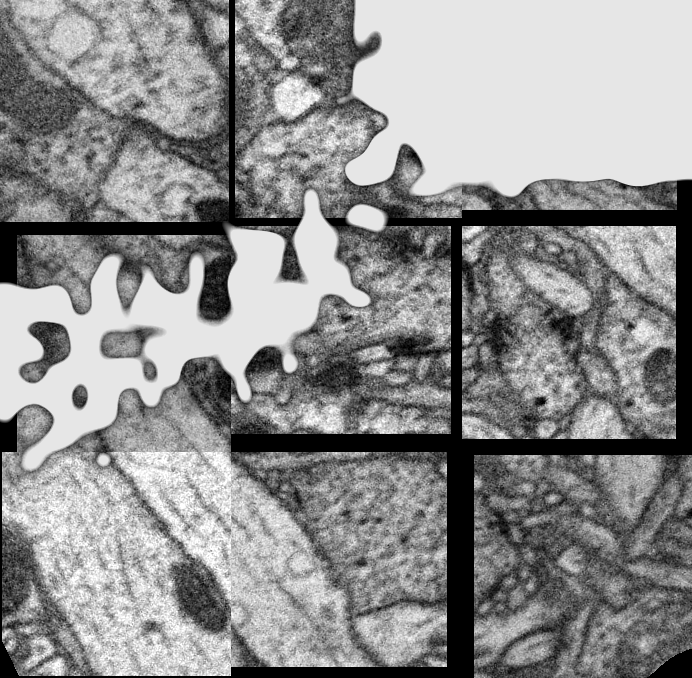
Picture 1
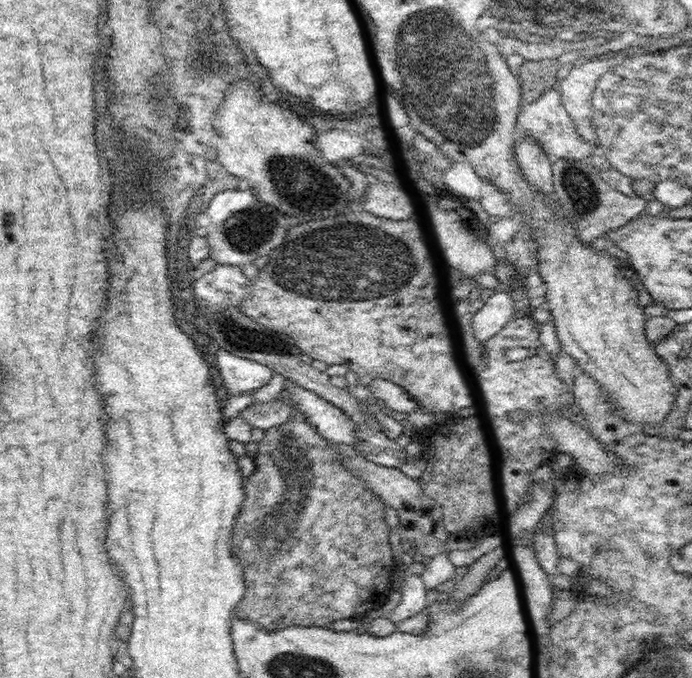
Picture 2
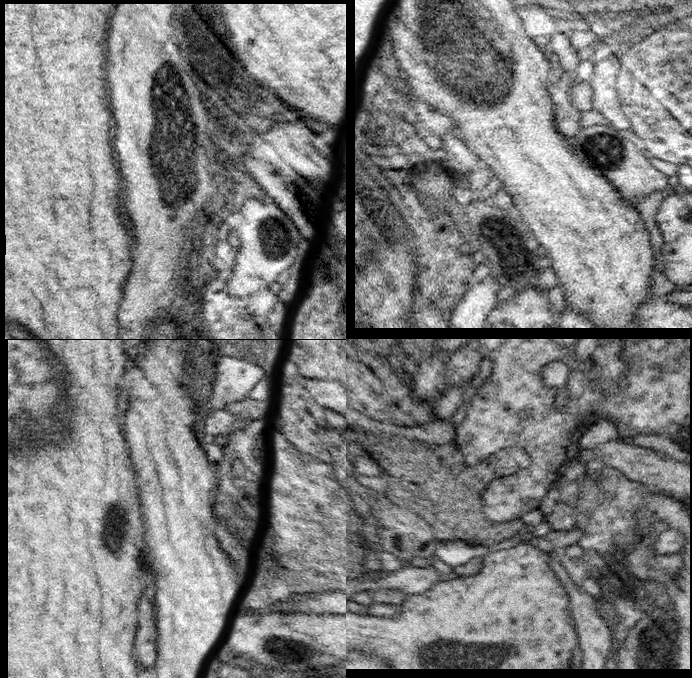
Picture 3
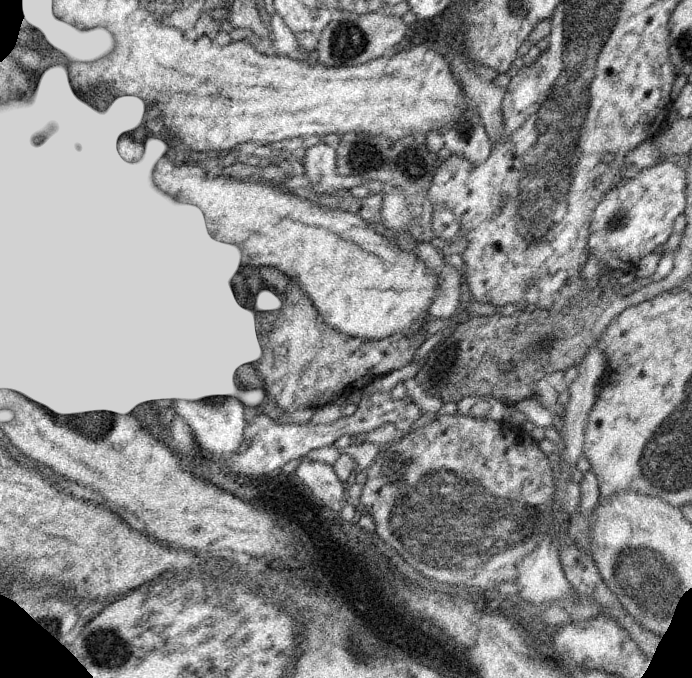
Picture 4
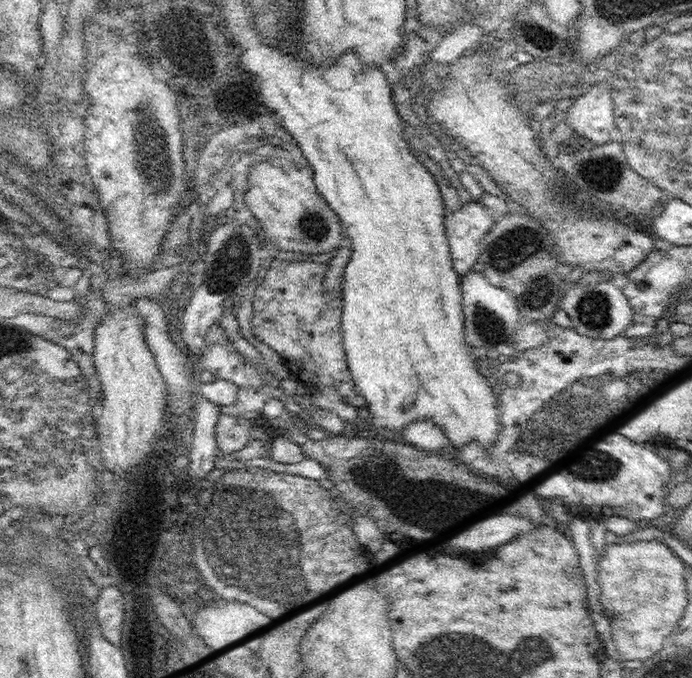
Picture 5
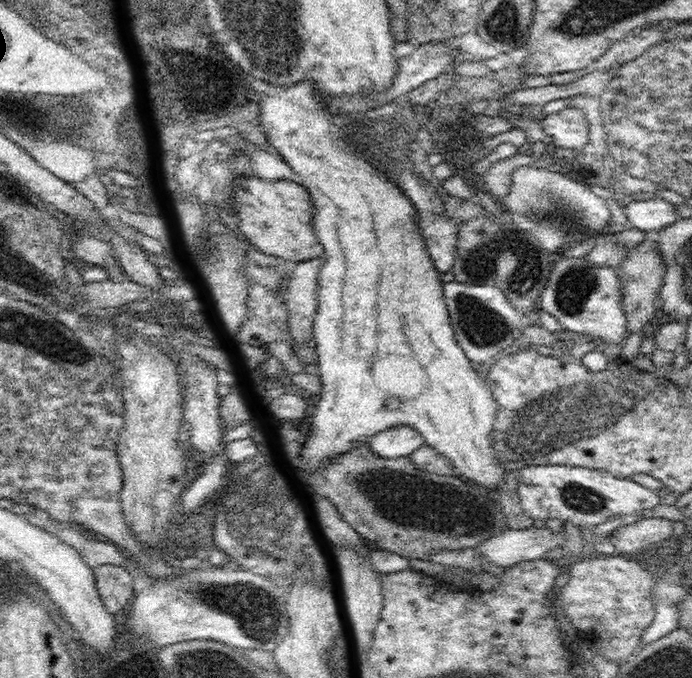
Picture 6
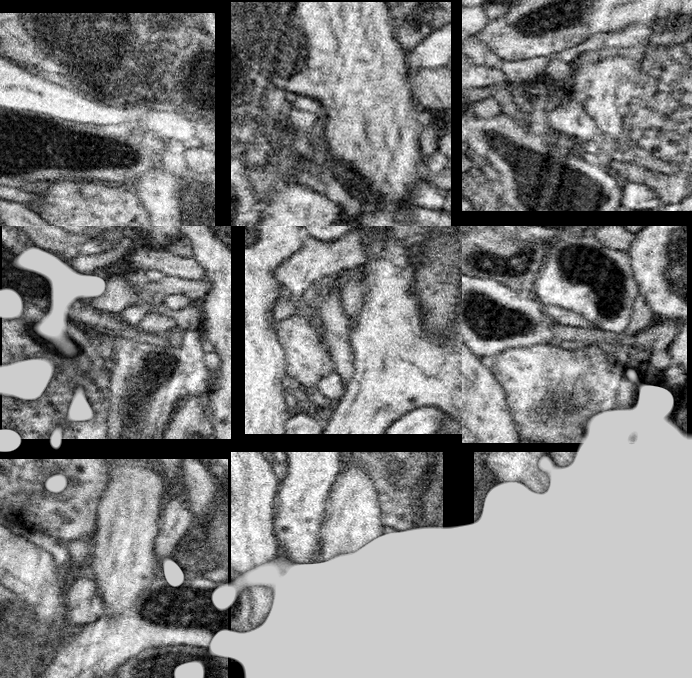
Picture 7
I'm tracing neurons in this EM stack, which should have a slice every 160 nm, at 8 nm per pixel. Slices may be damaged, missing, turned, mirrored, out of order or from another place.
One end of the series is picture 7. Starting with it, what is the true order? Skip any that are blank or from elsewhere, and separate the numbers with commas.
7, 6, 5, 4, 3, 2, 1

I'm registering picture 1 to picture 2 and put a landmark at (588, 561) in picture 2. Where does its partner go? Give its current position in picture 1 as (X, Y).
(660, 396)

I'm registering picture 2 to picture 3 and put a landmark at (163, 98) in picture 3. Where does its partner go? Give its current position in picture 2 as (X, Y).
(146, 91)

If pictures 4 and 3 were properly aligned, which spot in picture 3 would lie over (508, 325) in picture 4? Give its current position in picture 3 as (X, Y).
(448, 476)

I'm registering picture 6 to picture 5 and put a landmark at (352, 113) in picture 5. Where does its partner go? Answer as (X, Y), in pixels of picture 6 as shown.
(329, 115)

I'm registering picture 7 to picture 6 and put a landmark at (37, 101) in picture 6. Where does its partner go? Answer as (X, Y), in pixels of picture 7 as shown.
(1, 120)

